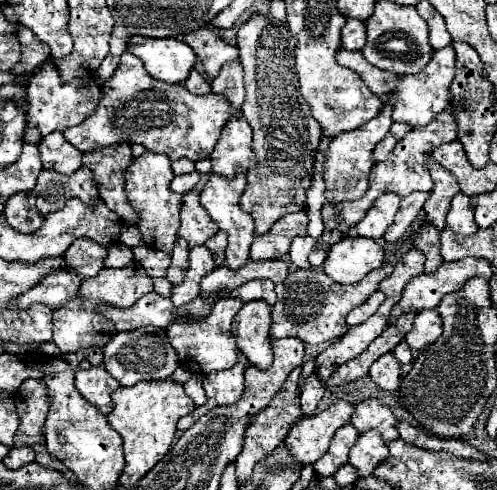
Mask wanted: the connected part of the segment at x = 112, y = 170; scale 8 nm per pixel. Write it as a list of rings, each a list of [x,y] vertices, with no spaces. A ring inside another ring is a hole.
[[[118,144],[84,154],[84,166],[92,168],[98,184],[100,198],[106,206],[116,212],[126,224],[140,224],[140,214],[132,208],[126,196],[126,170],[132,162],[132,150],[128,144]]]

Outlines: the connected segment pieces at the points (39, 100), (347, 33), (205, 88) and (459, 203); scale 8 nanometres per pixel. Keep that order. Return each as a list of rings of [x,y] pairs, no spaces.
[[[48,60],[28,80],[28,102],[30,102],[28,122],[36,126],[42,132],[42,136],[54,130],[76,126],[96,110],[98,98],[100,86],[96,84],[94,78],[74,78],[70,82],[62,82],[60,70],[52,64],[52,60]]]
[[[348,18],[346,26],[342,28],[342,48],[346,50],[360,50],[366,44],[366,28],[362,20]]]
[[[196,68],[190,70],[190,76],[184,80],[184,86],[194,94],[208,94],[210,92],[210,84],[196,72]]]
[[[456,194],[452,198],[452,206],[450,206],[450,212],[446,216],[446,228],[450,228],[452,232],[456,232],[460,236],[476,234],[478,226],[474,222],[474,212],[472,212],[468,196]]]

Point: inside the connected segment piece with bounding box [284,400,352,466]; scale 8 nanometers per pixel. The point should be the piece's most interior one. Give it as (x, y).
(308, 439)

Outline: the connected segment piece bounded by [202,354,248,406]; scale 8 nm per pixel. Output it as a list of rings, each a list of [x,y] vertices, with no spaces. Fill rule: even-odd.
[[[240,354],[238,364],[232,370],[224,370],[224,372],[212,372],[212,376],[204,376],[202,384],[206,390],[208,398],[214,398],[220,406],[228,406],[236,400],[240,400],[242,396],[242,388],[244,388],[244,370],[246,370],[246,356]]]

